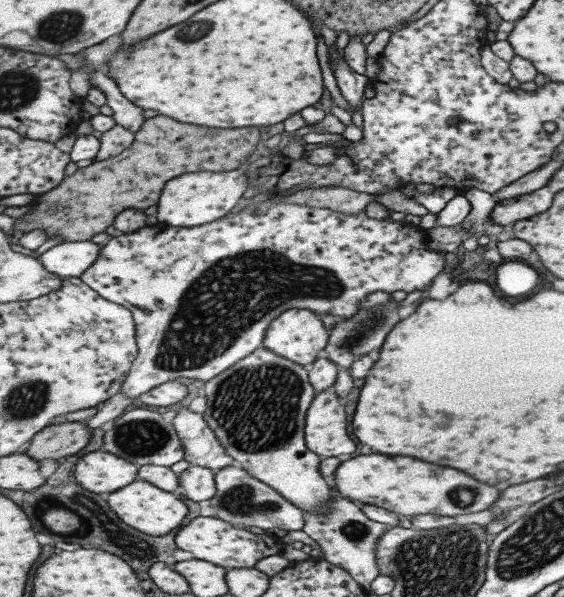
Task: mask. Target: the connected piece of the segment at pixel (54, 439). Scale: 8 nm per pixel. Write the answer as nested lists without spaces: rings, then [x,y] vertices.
[[[62,421],[50,425],[36,434],[26,452],[35,460],[52,458],[55,461],[77,454],[91,442],[92,429],[86,422]]]

